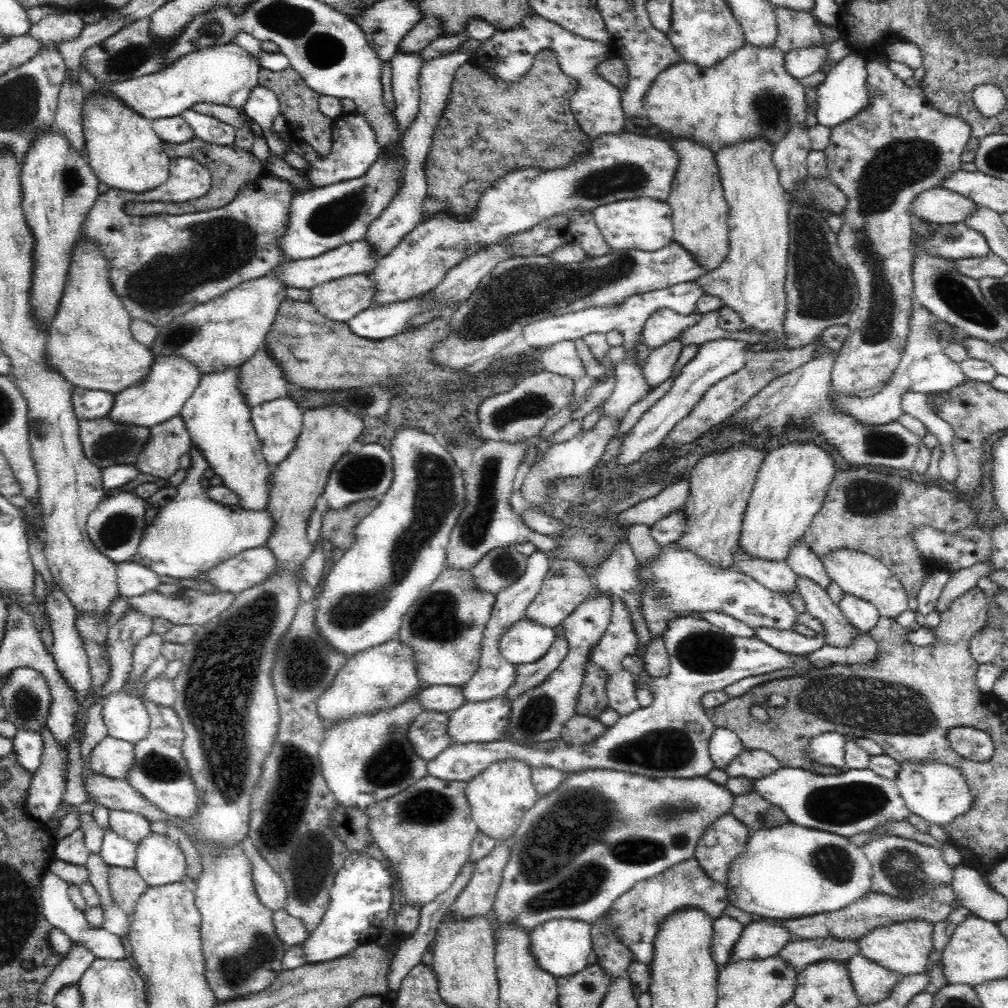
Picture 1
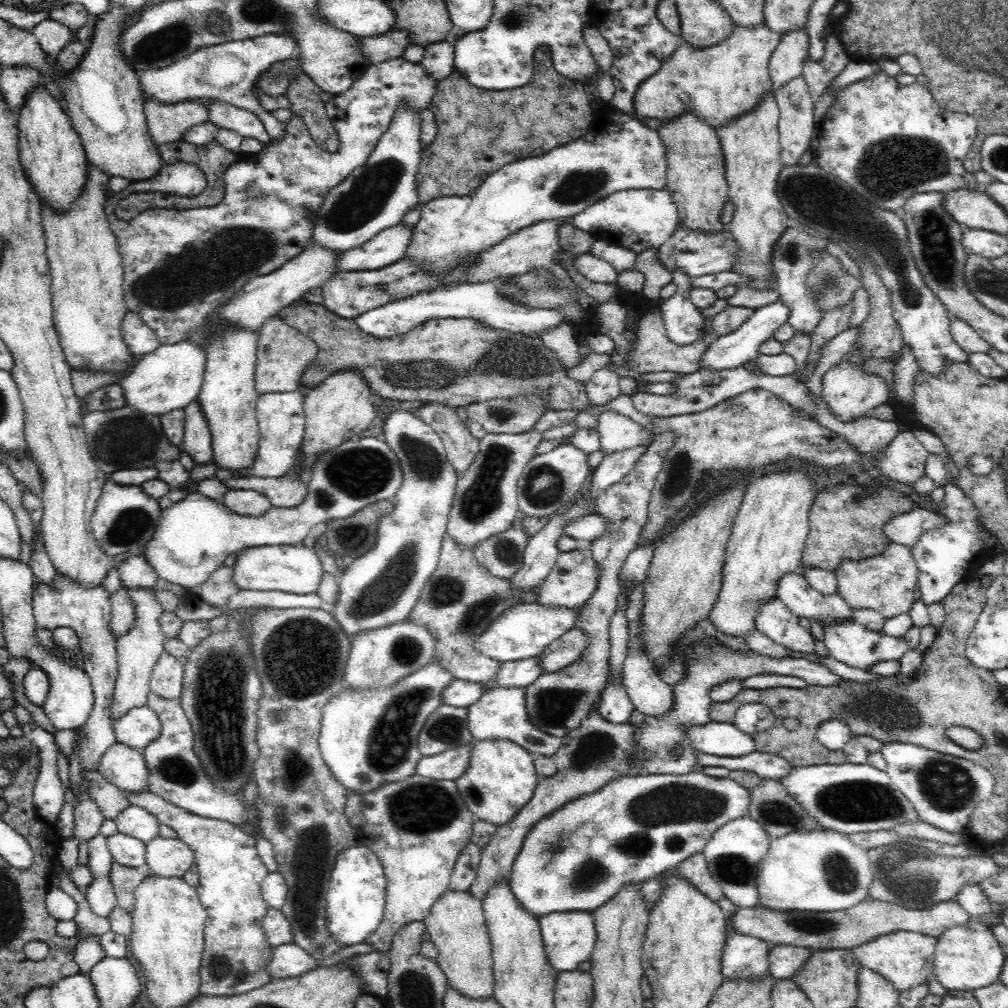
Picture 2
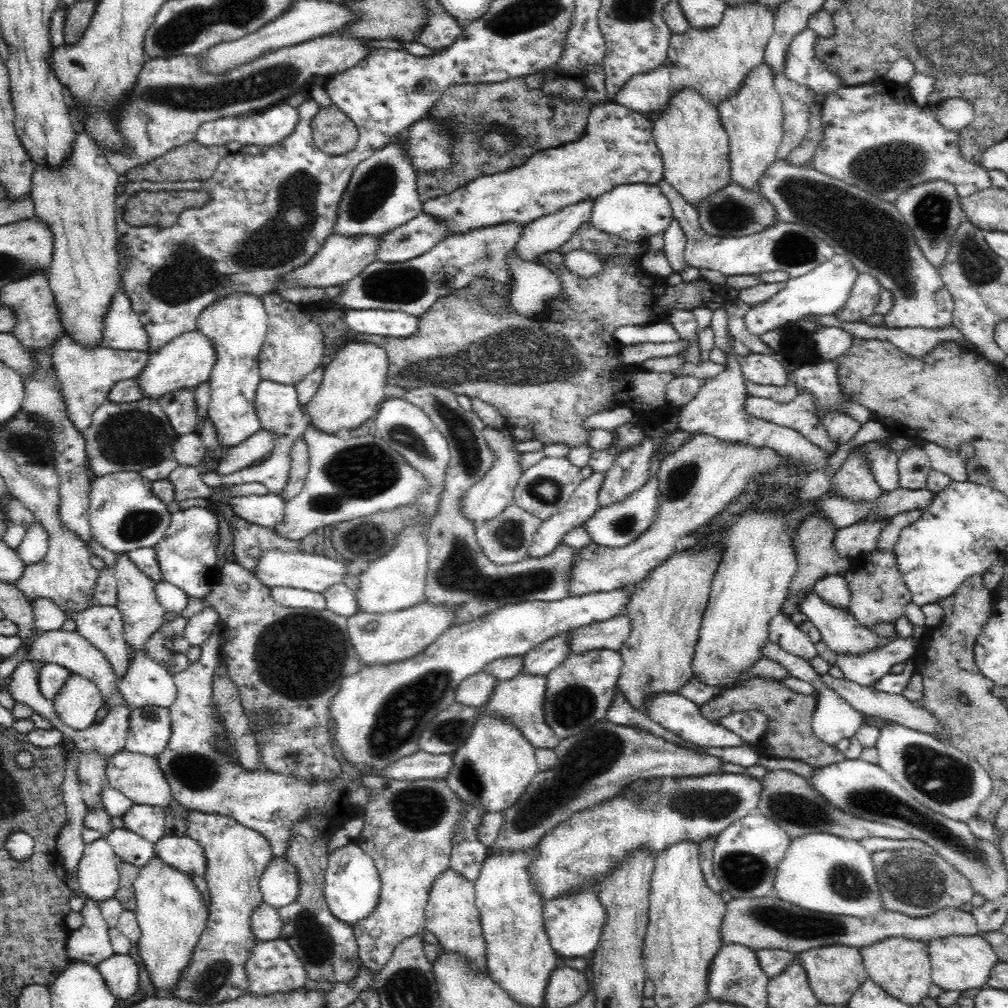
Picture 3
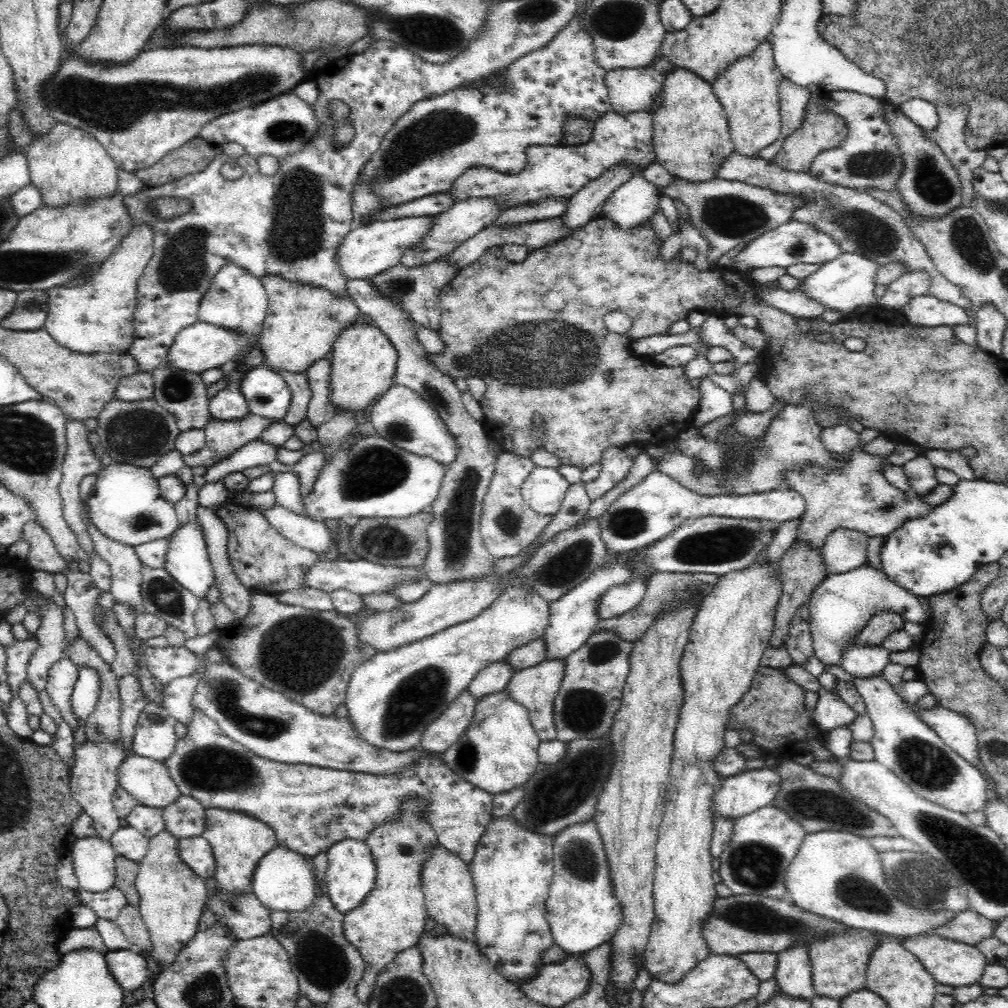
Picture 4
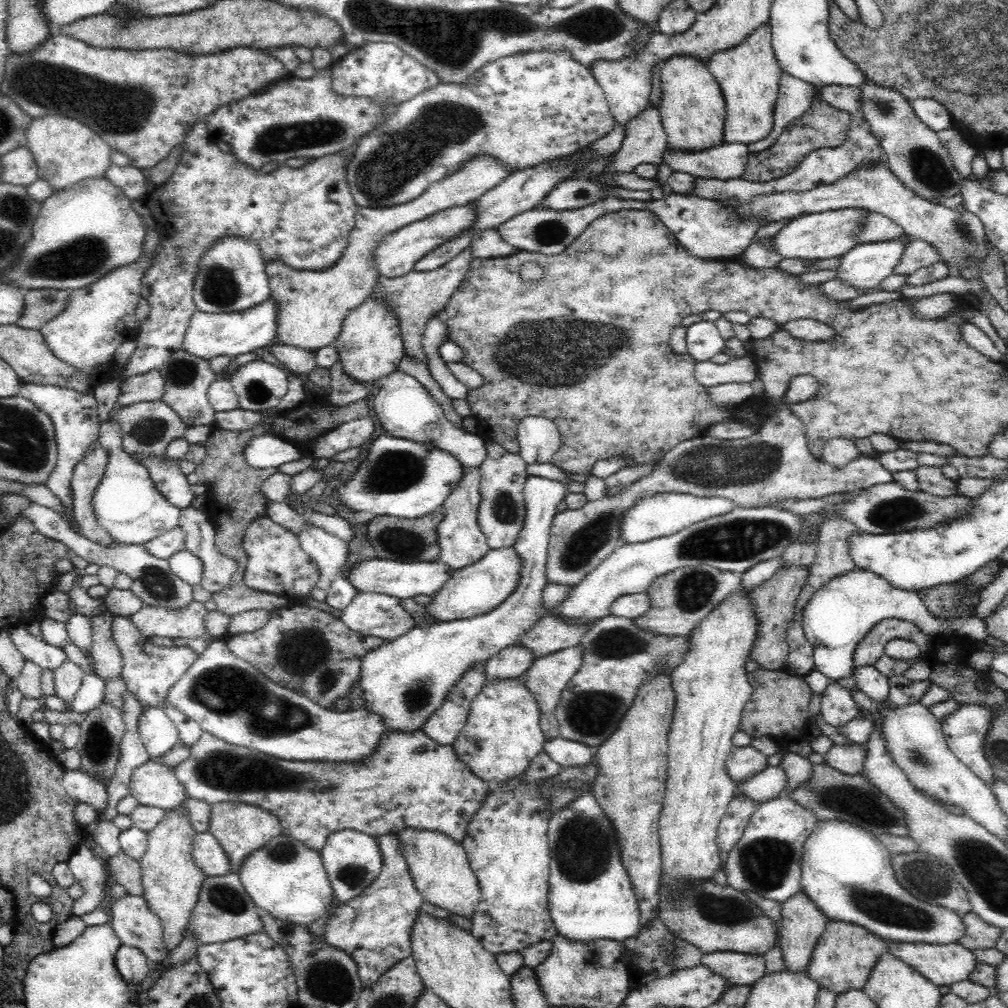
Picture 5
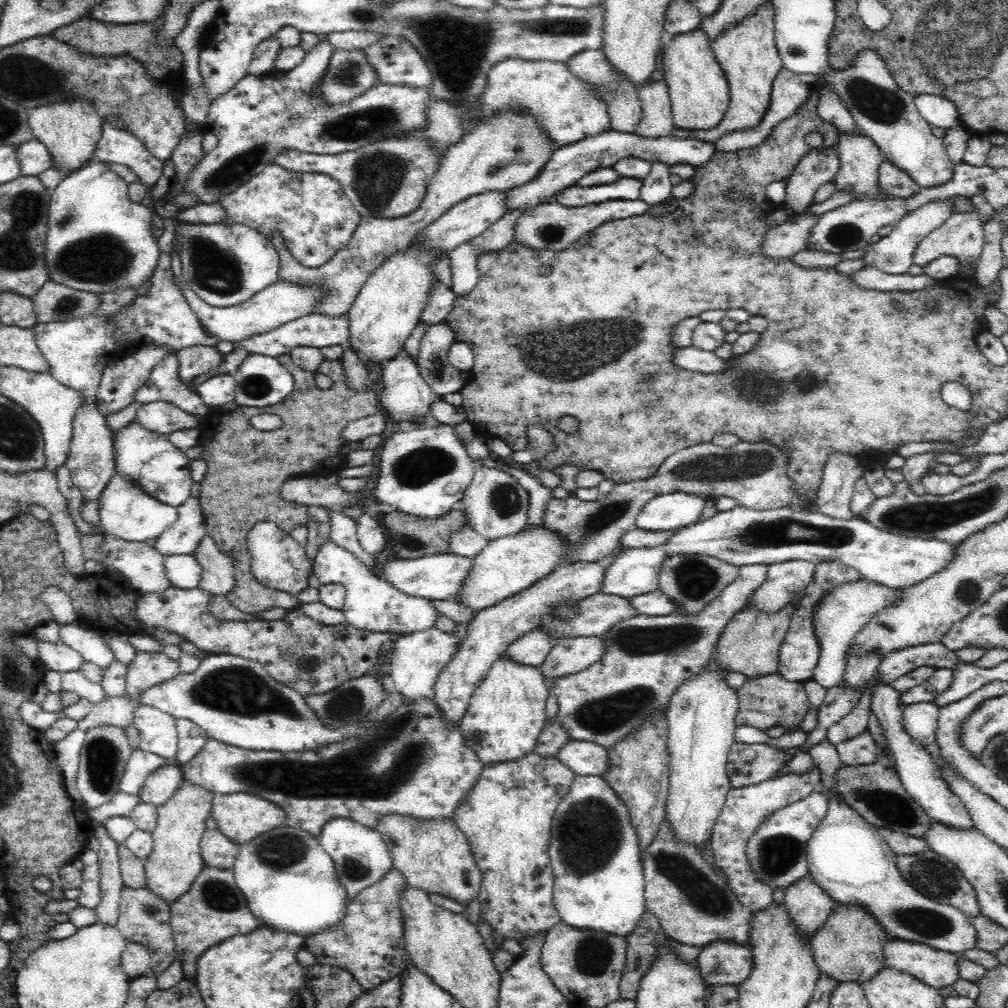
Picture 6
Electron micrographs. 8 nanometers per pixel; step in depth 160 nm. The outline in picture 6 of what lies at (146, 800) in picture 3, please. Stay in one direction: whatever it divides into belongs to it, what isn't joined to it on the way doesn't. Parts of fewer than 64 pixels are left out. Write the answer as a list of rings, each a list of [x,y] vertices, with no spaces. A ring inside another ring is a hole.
[[[162,764],[146,778],[146,784],[139,790],[140,800],[155,807],[162,806],[183,780],[180,764]]]

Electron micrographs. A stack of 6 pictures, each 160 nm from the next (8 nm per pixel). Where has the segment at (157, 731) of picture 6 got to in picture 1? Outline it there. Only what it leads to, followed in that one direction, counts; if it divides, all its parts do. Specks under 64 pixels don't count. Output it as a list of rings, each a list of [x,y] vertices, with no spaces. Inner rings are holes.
[[[119,691],[104,700],[103,706],[103,721],[112,738],[131,742],[133,745],[146,738],[151,719],[143,700]]]

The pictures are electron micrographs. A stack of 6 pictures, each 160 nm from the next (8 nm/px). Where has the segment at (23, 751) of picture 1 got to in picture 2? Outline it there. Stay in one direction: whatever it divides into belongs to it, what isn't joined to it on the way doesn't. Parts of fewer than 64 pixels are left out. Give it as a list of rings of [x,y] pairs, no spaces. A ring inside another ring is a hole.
[[[31,726],[28,727],[25,737],[29,738],[34,747],[39,749],[40,757],[42,757],[40,774],[33,789],[34,805],[40,817],[54,824],[64,802],[60,771],[55,768],[55,758],[58,752],[55,734],[42,733],[42,730],[38,731],[38,728],[34,729],[34,726]]]

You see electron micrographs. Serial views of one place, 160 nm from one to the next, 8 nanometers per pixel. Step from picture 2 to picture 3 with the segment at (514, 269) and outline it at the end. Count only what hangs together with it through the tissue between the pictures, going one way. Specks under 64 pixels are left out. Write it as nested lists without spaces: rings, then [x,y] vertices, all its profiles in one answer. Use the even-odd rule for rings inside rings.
[[[585,199],[577,204],[566,206],[562,208],[562,210],[557,210],[554,214],[548,214],[547,216],[530,222],[528,226],[524,228],[522,238],[520,238],[520,241],[518,241],[518,244],[514,248],[517,256],[523,258],[523,260],[536,263],[540,254],[560,248],[566,241],[570,240],[586,222],[590,222],[594,202],[596,202],[596,199]]]

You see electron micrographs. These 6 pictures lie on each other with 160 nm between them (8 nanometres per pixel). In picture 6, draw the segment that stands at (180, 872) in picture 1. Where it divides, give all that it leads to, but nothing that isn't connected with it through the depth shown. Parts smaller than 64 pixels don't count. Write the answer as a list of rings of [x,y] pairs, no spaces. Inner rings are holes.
[[[206,829],[200,841],[201,855],[210,868],[233,868],[240,844],[231,841],[221,830]]]

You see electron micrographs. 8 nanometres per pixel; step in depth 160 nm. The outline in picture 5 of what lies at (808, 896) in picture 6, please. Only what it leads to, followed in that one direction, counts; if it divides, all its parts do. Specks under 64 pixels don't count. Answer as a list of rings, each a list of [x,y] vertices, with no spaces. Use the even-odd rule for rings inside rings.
[[[802,888],[788,898],[786,902],[781,903],[781,908],[782,919],[779,930],[779,943],[785,968],[788,970],[807,970],[812,951],[830,920],[820,911],[816,903],[807,897]]]

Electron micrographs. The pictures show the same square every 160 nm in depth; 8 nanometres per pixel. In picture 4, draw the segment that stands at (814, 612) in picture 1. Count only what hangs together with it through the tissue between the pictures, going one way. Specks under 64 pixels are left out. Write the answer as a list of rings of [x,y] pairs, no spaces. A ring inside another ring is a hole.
[[[882,676],[870,680],[854,678],[854,683],[864,698],[867,716],[872,721],[874,734],[870,743],[880,764],[904,780],[916,794],[938,806],[963,815],[984,810],[986,782],[975,766],[954,752]]]

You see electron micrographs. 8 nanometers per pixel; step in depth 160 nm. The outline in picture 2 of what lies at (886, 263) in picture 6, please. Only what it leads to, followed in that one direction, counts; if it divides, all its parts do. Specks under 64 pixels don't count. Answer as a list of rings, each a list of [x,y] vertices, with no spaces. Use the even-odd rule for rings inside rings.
[[[779,299],[777,302],[772,302],[762,308],[754,309],[754,312],[748,316],[738,330],[729,332],[728,334],[719,336],[704,353],[702,357],[701,368],[715,368],[715,370],[724,370],[724,368],[740,367],[740,364],[755,359],[759,355],[759,348],[763,342],[773,337],[774,332],[782,324],[789,322],[791,309],[788,305]]]

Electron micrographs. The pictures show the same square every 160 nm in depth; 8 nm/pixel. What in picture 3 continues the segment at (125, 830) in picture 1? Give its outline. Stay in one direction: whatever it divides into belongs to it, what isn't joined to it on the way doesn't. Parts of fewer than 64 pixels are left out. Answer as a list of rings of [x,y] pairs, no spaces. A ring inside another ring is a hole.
[[[134,804],[123,816],[124,828],[156,844],[165,835],[165,809]]]

